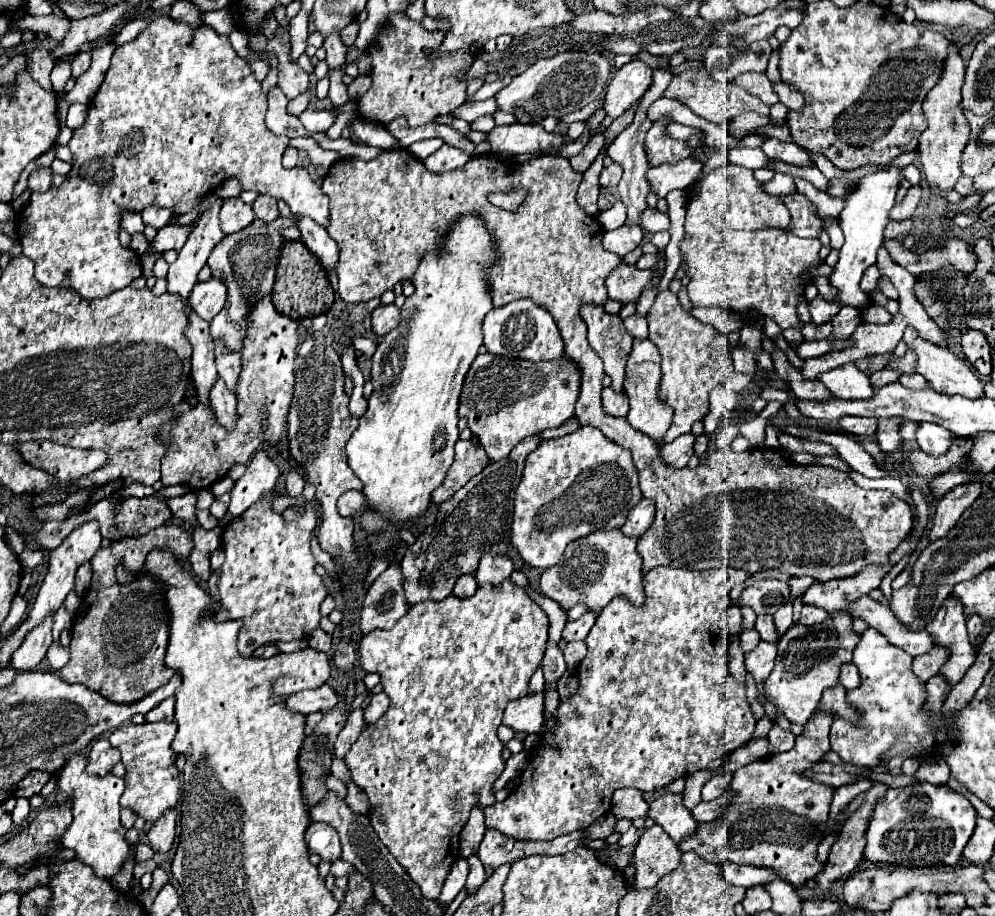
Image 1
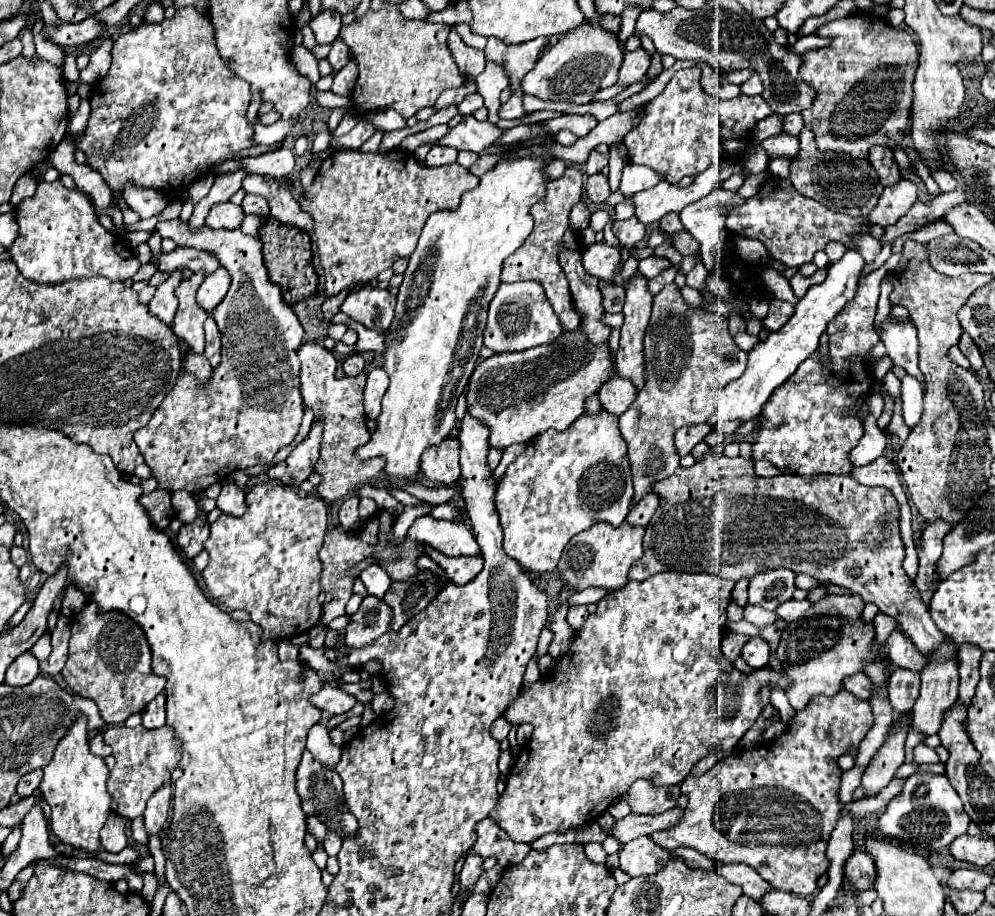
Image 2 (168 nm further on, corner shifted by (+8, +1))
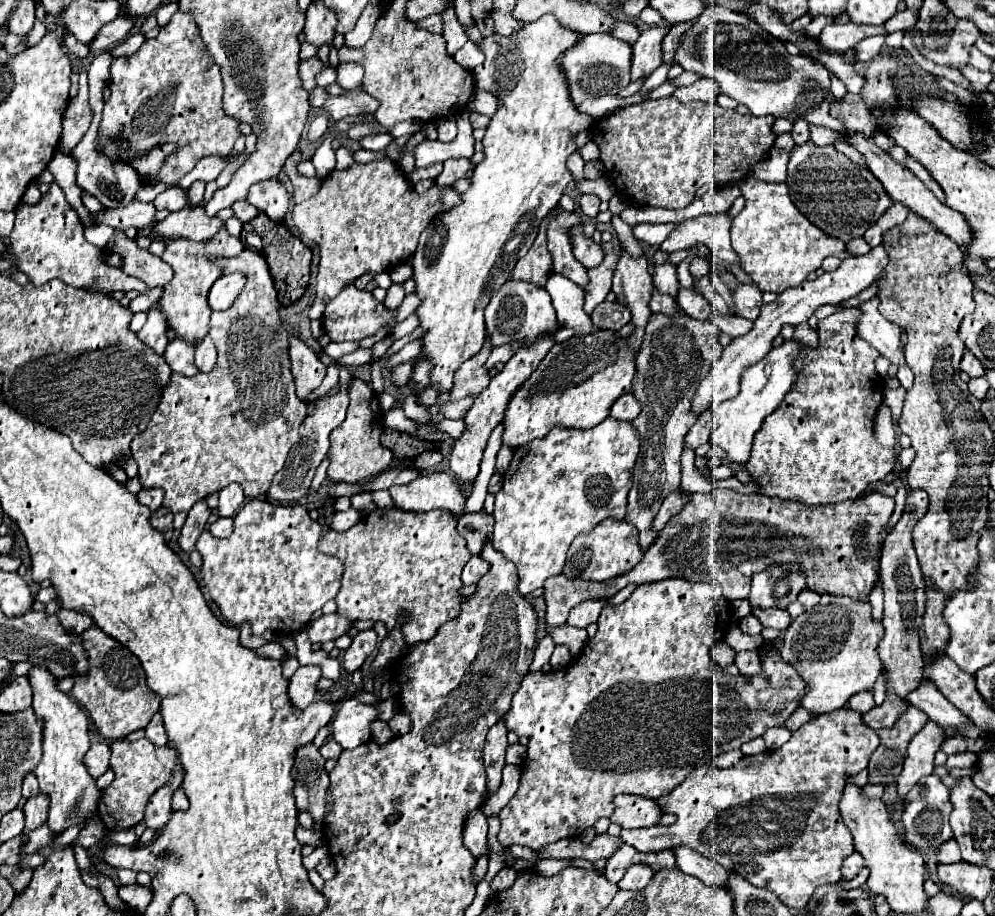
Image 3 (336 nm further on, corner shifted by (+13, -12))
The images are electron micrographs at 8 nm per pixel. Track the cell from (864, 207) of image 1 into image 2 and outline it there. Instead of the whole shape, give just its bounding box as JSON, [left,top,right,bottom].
[709,249,865,425]

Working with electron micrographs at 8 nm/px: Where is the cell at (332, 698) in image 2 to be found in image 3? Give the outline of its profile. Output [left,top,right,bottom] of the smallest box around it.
[332,698,378,748]

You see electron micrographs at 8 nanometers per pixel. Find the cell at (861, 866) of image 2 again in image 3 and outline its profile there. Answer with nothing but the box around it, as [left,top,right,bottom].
[842,852,864,880]

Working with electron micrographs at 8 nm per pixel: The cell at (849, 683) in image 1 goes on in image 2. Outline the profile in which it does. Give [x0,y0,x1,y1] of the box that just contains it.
[843,673,873,701]

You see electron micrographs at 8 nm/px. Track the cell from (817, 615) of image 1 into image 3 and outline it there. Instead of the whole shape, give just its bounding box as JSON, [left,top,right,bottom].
[754,610,792,632]

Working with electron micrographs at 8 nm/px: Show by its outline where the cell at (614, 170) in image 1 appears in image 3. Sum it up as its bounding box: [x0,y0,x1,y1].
[580,194,600,218]

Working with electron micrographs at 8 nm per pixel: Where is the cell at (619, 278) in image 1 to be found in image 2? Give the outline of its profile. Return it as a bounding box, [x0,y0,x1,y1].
[583,243,621,281]

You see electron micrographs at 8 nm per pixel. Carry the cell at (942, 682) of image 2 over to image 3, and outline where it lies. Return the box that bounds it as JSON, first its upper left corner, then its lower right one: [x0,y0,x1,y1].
[896,720,944,800]

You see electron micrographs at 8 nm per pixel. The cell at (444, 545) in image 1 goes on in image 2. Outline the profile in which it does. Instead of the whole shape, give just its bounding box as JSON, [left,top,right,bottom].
[383,571,441,631]

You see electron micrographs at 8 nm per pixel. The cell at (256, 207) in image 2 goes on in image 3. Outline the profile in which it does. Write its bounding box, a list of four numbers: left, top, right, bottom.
[232,202,258,224]

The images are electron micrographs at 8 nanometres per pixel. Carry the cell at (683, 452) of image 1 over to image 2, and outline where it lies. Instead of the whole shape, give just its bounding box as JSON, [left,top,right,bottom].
[675,423,713,455]

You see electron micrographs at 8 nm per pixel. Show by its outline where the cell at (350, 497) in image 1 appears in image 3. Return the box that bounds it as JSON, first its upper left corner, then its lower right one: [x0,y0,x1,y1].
[332,508,362,532]

